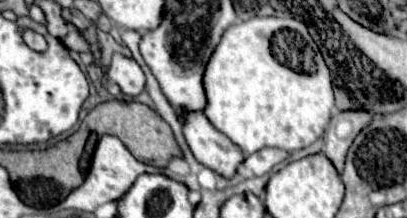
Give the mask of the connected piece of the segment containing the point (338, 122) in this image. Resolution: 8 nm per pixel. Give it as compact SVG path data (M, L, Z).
M341 111L341 113L333 115L333 119L325 131L325 155L333 163L333 167L337 169L339 175L343 173L345 155L347 155L353 139L363 129L363 125L367 125L367 121L371 121L371 119L373 119L373 115L363 113L363 111Z

